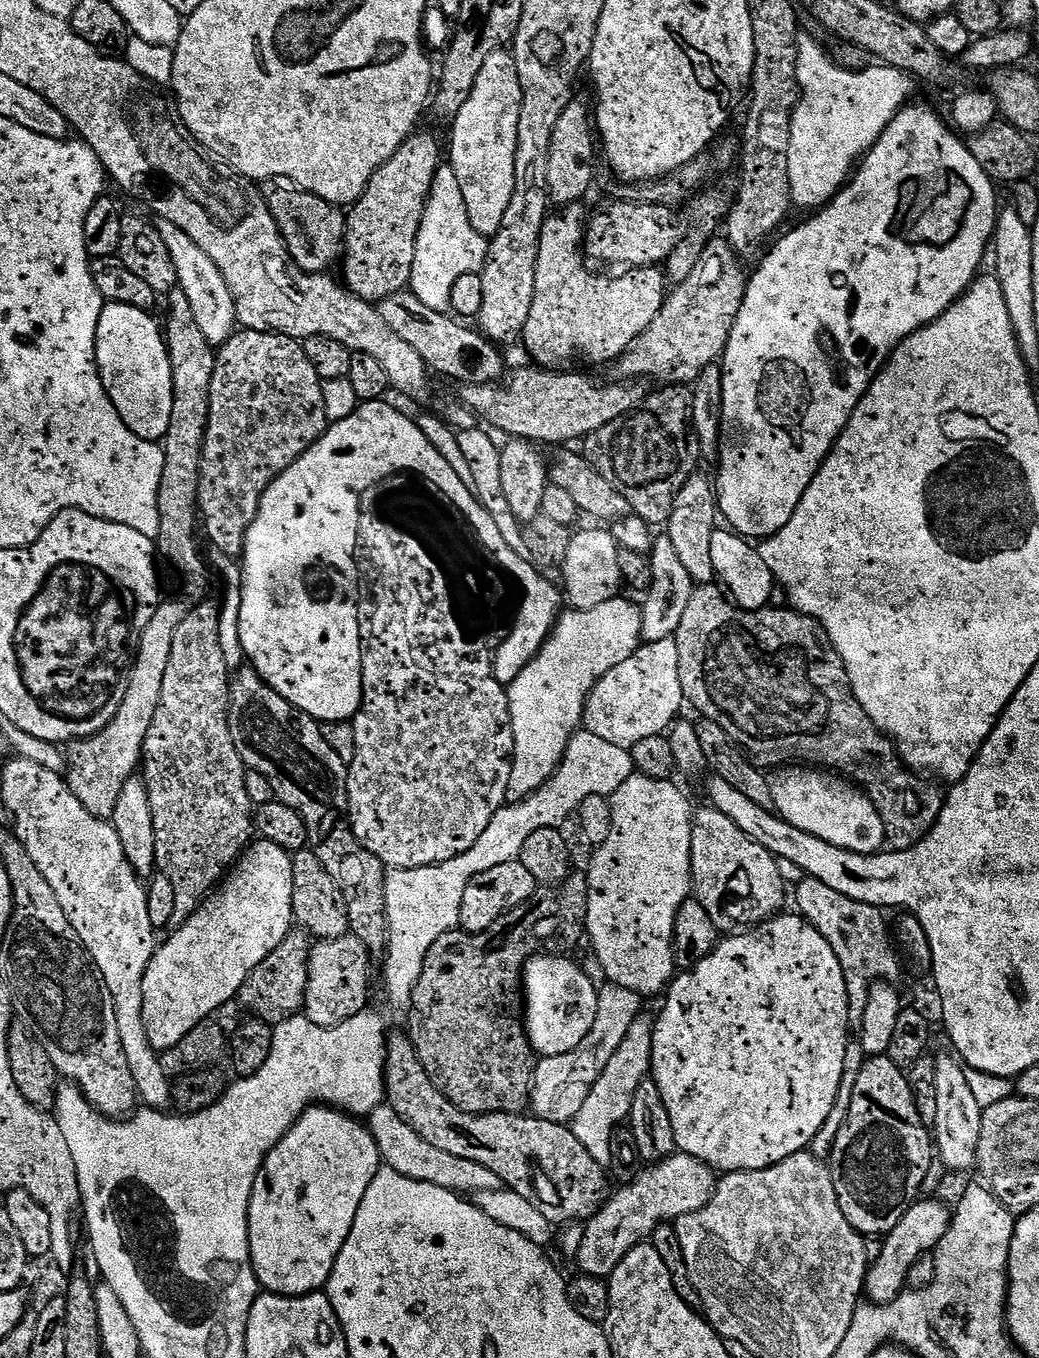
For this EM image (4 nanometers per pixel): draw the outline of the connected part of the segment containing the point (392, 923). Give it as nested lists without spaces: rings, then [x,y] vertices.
[[[578,730],[568,741],[564,760],[556,767],[555,774],[524,800],[500,808],[498,814],[490,818],[490,826],[486,826],[482,838],[478,838],[466,854],[425,868],[391,869],[384,877],[388,911],[388,947],[383,957],[384,988],[388,991],[389,1002],[401,1010],[411,1005],[414,986],[418,986],[418,978],[422,978],[422,966],[426,954],[430,954],[430,946],[434,946],[442,934],[460,928],[462,894],[466,894],[466,886],[474,874],[482,874],[482,870],[490,870],[490,866],[502,862],[519,860],[522,846],[530,834],[547,827],[559,829],[571,816],[573,819],[579,813],[586,798],[611,797],[632,775],[631,751]]]

